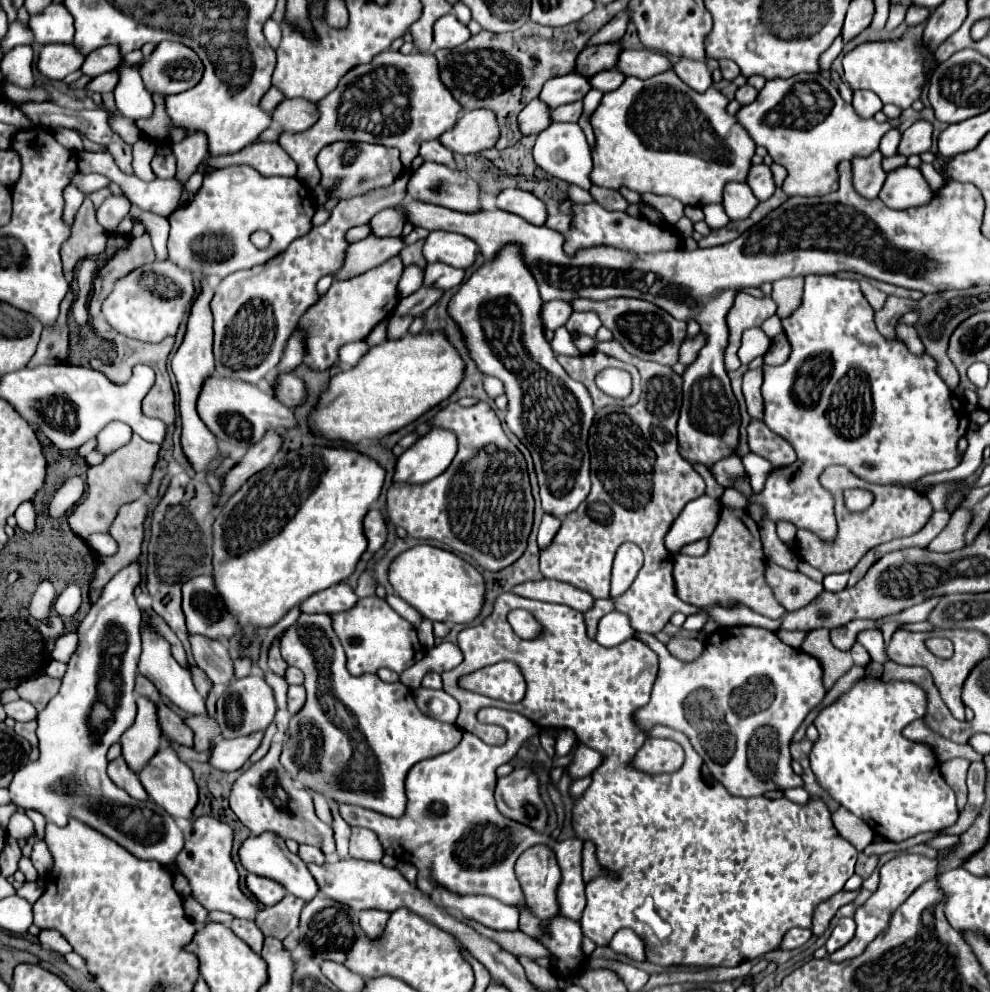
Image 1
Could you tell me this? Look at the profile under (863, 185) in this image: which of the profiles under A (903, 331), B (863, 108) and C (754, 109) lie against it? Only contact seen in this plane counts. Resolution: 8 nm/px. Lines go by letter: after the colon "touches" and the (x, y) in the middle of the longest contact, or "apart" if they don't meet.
A: apart
B: apart
C: touches (865, 157)

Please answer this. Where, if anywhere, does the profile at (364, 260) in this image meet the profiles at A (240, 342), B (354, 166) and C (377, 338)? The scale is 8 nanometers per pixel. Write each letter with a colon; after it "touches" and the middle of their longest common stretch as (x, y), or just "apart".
A: touches (344, 259)
B: apart
C: apart

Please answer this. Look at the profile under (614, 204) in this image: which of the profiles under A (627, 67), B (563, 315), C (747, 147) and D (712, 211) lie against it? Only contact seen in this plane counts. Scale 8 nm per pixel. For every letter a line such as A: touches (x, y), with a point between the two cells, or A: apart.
A: apart
B: apart
C: touches (605, 187)
D: apart

